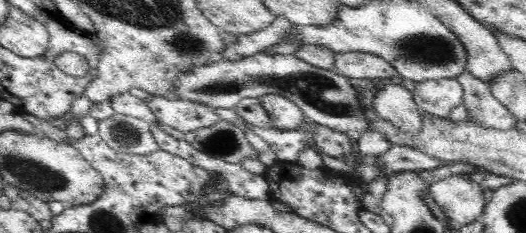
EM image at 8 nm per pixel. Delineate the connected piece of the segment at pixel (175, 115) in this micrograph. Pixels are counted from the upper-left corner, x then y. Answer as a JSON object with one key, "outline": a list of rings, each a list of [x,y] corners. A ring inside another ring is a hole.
{"outline":[[[153,95],[146,104],[158,122],[163,122],[184,133],[222,120],[214,108],[192,101]]]}

